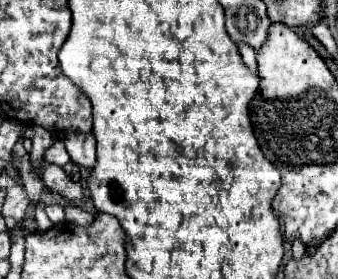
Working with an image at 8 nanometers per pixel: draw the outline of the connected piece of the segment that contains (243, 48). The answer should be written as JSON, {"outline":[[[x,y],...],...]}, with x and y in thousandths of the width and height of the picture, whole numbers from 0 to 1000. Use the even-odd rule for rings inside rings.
{"outline":[[[710,154],[704,161],[704,176],[710,176],[710,197],[716,197],[716,219],[734,233],[734,247],[757,269],[763,262],[763,233],[757,233],[757,183],[746,176],[746,168],[734,168],[734,161],[722,161],[722,154]]]}

